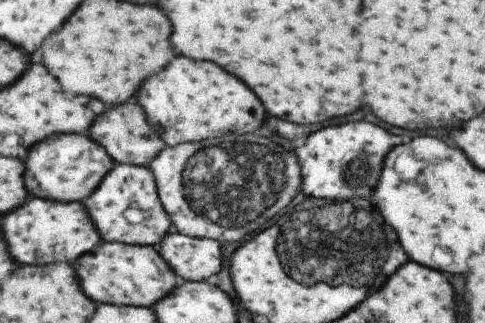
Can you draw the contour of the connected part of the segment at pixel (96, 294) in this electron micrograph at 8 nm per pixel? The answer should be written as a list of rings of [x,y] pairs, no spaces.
[[[101,242],[99,246],[83,257],[79,257],[73,266],[77,269],[78,281],[85,294],[97,303],[109,302],[110,305],[133,305],[134,307],[152,307],[172,293],[183,280],[170,268],[169,263],[159,254],[158,248],[149,245],[128,245]]]

